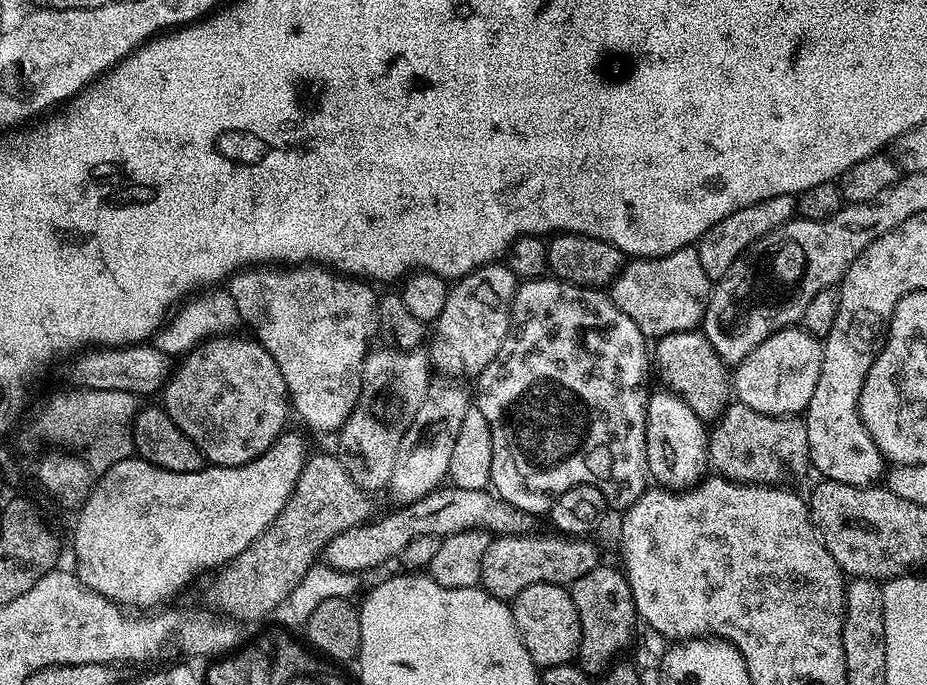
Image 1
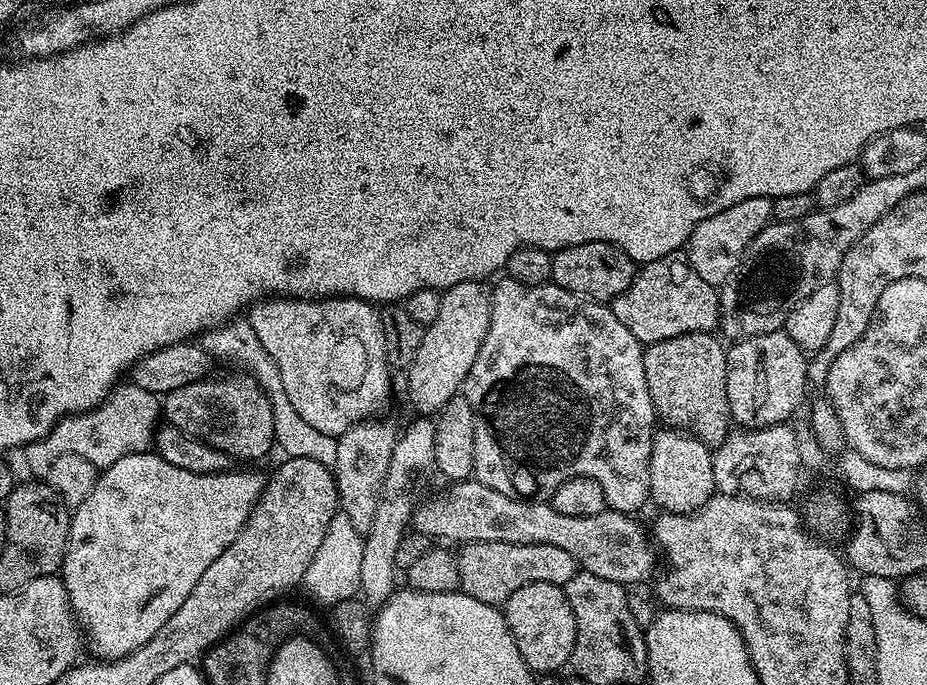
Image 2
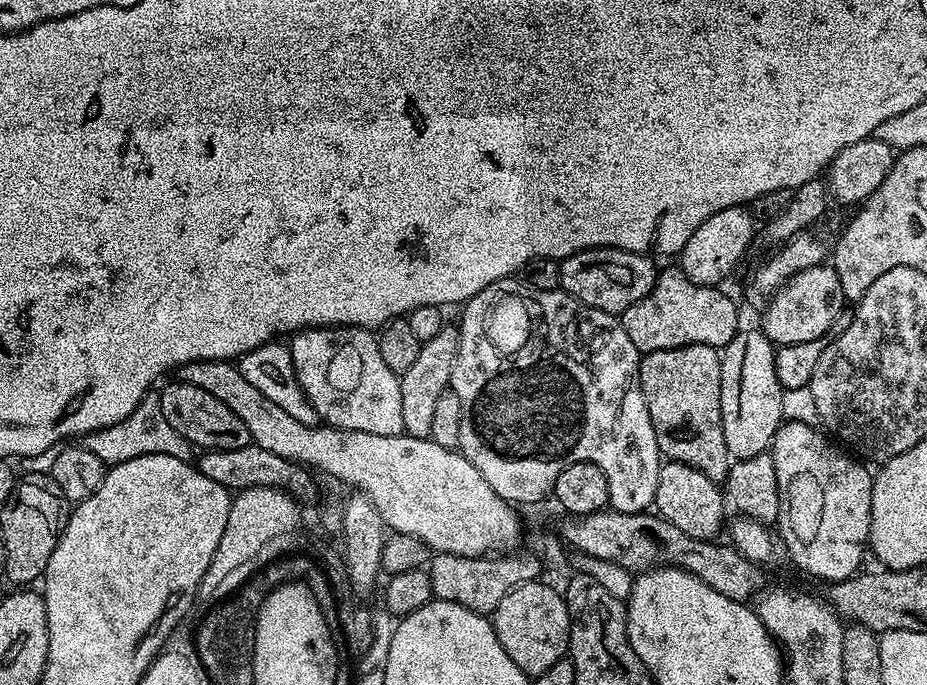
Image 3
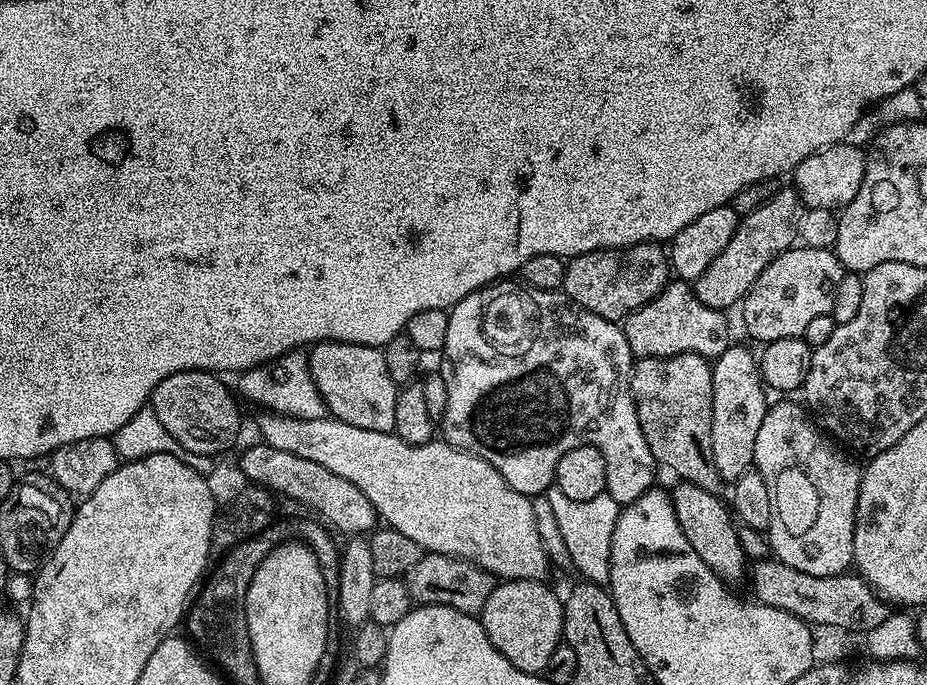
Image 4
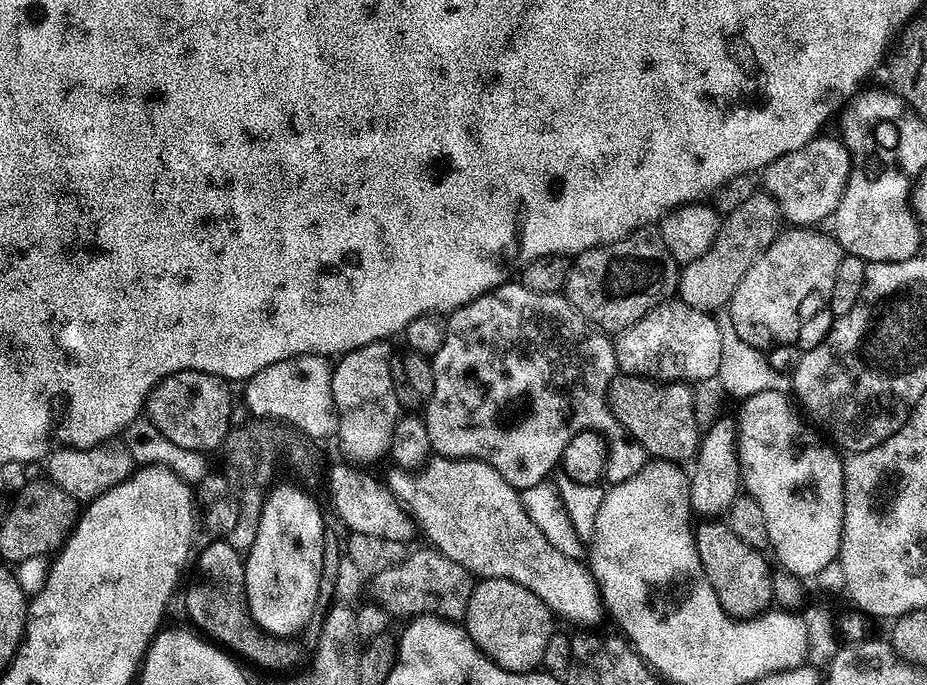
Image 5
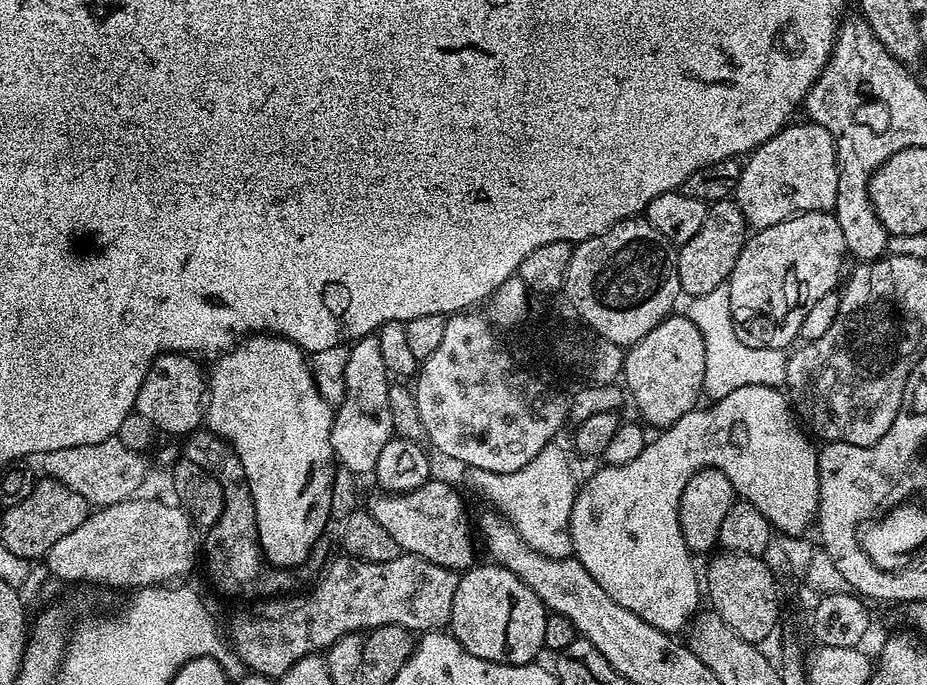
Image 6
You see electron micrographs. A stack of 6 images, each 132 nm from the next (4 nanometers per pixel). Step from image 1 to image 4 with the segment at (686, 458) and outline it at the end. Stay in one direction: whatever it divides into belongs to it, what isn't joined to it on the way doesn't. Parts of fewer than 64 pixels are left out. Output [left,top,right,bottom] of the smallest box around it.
[671,482,746,586]

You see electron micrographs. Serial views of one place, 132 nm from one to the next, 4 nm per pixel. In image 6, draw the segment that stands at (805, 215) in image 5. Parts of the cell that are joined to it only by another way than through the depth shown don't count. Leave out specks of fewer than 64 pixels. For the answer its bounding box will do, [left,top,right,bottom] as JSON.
[734,122,838,230]

